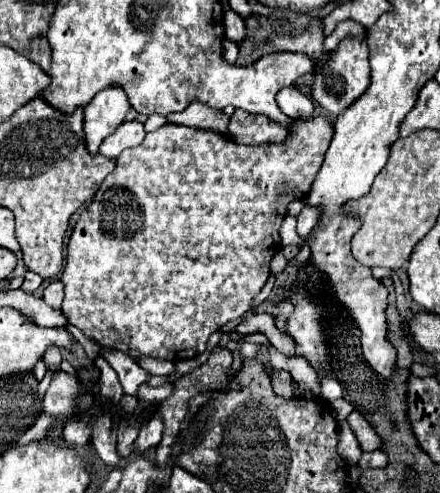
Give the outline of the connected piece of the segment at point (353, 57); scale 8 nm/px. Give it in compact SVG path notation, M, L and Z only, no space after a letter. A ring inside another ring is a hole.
M366 35L342 41L334 51L328 63L320 63L316 77L312 81L312 97L332 115L344 113L360 95L370 87L370 67L368 67L368 45Z

